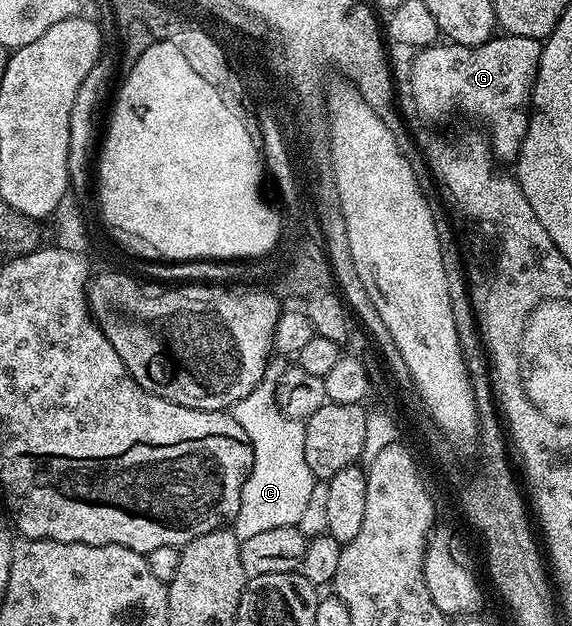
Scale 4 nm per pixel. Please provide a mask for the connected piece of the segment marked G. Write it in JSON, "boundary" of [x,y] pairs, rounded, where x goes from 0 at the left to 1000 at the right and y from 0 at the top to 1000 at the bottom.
{"boundary":[[[886,54],[862,56],[860,62],[853,64],[846,70],[836,72],[832,77],[818,77],[813,70],[792,70],[788,67],[764,67],[752,77],[736,77],[726,85],[727,89],[720,96],[720,110],[713,115],[713,128],[720,133],[720,153],[727,158],[727,166],[750,185],[755,192],[769,192],[774,185],[783,184],[794,177],[795,173],[804,173],[811,166],[811,173],[825,185],[841,185],[843,190],[853,196],[853,211],[860,216],[857,220],[857,235],[869,251],[888,249],[888,252],[899,252],[909,244],[909,235],[916,225],[916,216],[923,206],[923,187],[927,184],[927,174],[930,171],[930,139],[937,129],[937,120],[941,118],[941,105],[944,104],[944,78],[948,75],[946,65],[934,61],[913,61],[911,58],[890,58]]]}

